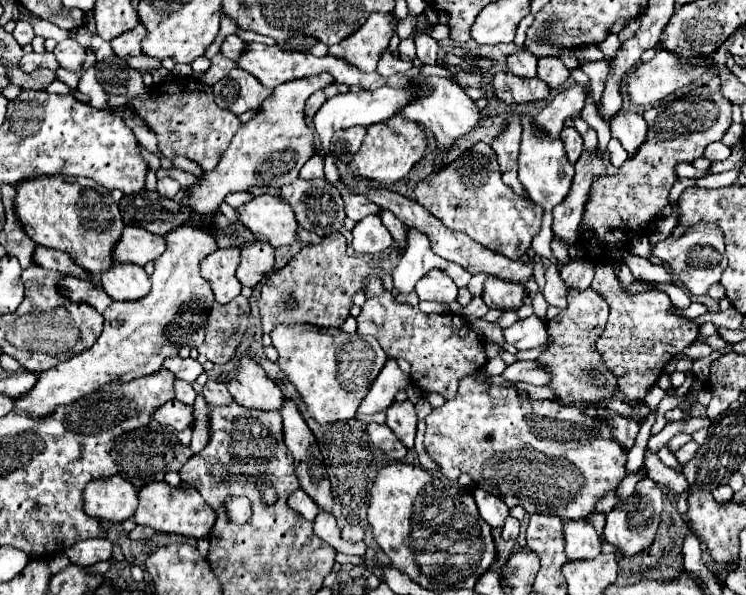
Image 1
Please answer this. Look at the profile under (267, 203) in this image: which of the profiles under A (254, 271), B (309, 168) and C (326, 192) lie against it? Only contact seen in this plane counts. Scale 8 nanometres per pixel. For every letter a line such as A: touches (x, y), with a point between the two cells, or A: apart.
A: touches (266, 241)
B: apart
C: touches (291, 208)

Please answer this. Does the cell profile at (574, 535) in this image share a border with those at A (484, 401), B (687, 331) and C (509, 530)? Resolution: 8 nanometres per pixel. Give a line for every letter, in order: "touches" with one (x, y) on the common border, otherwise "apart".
A: touches (573, 519)
B: apart
C: apart

